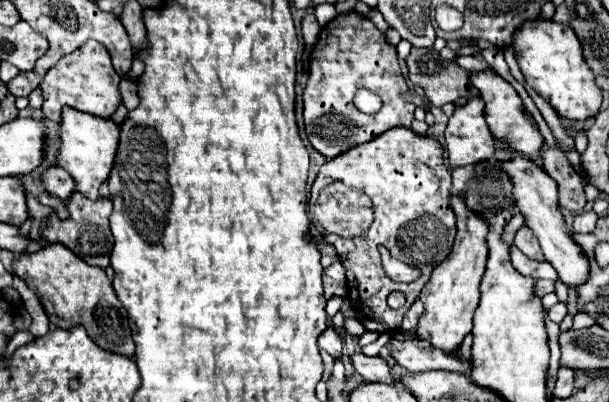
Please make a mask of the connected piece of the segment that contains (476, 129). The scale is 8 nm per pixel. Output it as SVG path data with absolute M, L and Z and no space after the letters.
M472 98L466 106L456 108L448 120L444 138L450 168L490 160L494 156L496 140L484 120L484 102Z

